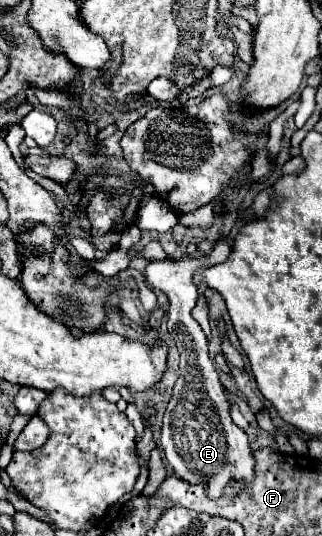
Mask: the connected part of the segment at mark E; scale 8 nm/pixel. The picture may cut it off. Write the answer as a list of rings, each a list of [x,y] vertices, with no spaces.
[[[188,252],[178,262],[165,262],[158,260],[148,260],[146,266],[146,281],[152,288],[162,290],[168,300],[170,300],[170,310],[168,310],[168,332],[172,334],[176,348],[180,352],[180,378],[174,386],[172,398],[166,406],[164,412],[164,424],[162,424],[162,448],[168,464],[174,468],[174,474],[188,484],[204,484],[206,486],[206,496],[210,498],[222,498],[226,484],[230,480],[242,482],[244,488],[248,488],[254,480],[254,452],[248,442],[248,436],[244,430],[240,430],[232,418],[230,418],[230,404],[224,396],[224,388],[220,382],[220,374],[214,368],[210,356],[208,356],[208,342],[206,336],[200,328],[200,324],[192,318],[192,308],[196,306],[198,300],[198,290],[194,286],[194,272],[202,268],[202,262],[196,262],[190,258]]]

